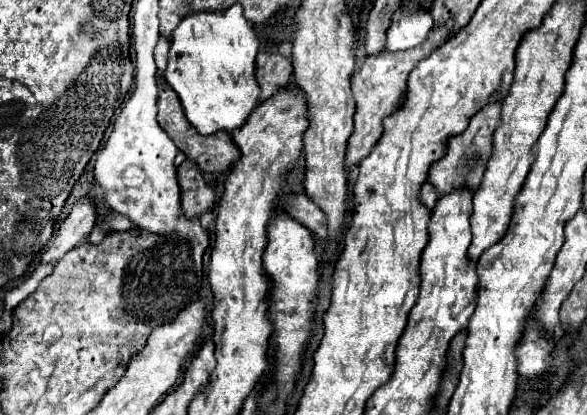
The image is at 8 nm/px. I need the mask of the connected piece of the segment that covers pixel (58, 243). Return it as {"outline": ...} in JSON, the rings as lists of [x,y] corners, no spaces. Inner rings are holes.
{"outline":[[[91,197],[79,199],[73,205],[69,217],[59,225],[59,229],[55,229],[53,239],[49,241],[47,249],[43,251],[41,263],[59,261],[67,251],[71,251],[81,241],[85,241],[85,237],[91,233],[91,229],[95,225],[95,215],[97,213],[93,211]]]}

